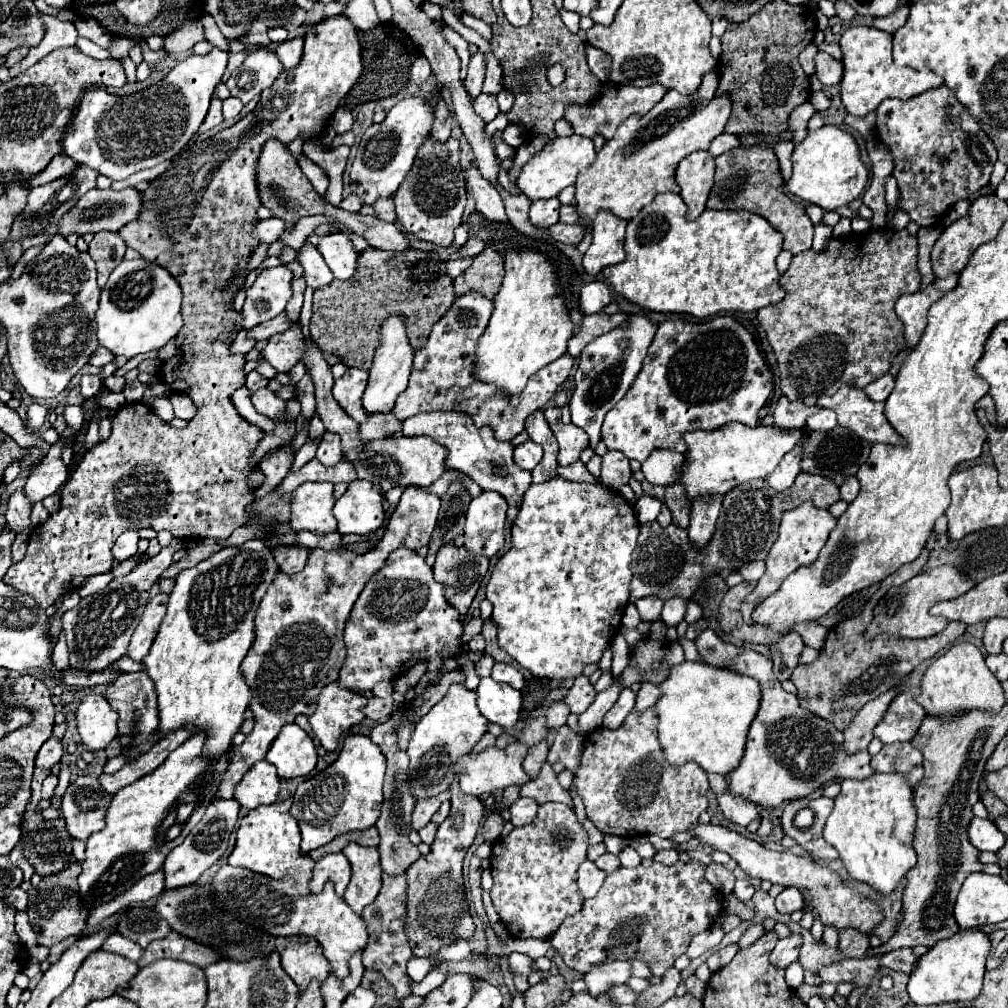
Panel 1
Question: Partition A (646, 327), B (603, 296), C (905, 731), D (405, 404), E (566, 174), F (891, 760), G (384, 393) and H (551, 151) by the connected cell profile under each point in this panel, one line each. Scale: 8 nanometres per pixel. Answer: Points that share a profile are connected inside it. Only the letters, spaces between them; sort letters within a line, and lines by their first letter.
A
B
C
D
E H
F
G

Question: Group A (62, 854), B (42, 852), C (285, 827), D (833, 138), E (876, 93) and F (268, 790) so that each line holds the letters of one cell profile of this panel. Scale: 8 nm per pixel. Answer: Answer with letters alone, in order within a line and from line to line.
A B
C
D
E
F

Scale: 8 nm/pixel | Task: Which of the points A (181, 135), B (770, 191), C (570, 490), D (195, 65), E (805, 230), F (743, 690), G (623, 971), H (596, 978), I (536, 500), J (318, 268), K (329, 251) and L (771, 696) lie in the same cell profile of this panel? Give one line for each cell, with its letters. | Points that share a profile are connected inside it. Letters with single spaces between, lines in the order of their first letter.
A D
B E
C I
F
G H
J
K
L

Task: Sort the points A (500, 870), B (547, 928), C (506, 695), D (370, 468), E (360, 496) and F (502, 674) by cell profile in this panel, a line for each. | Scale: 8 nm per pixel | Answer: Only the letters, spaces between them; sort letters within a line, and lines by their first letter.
A B
C
D
E
F

